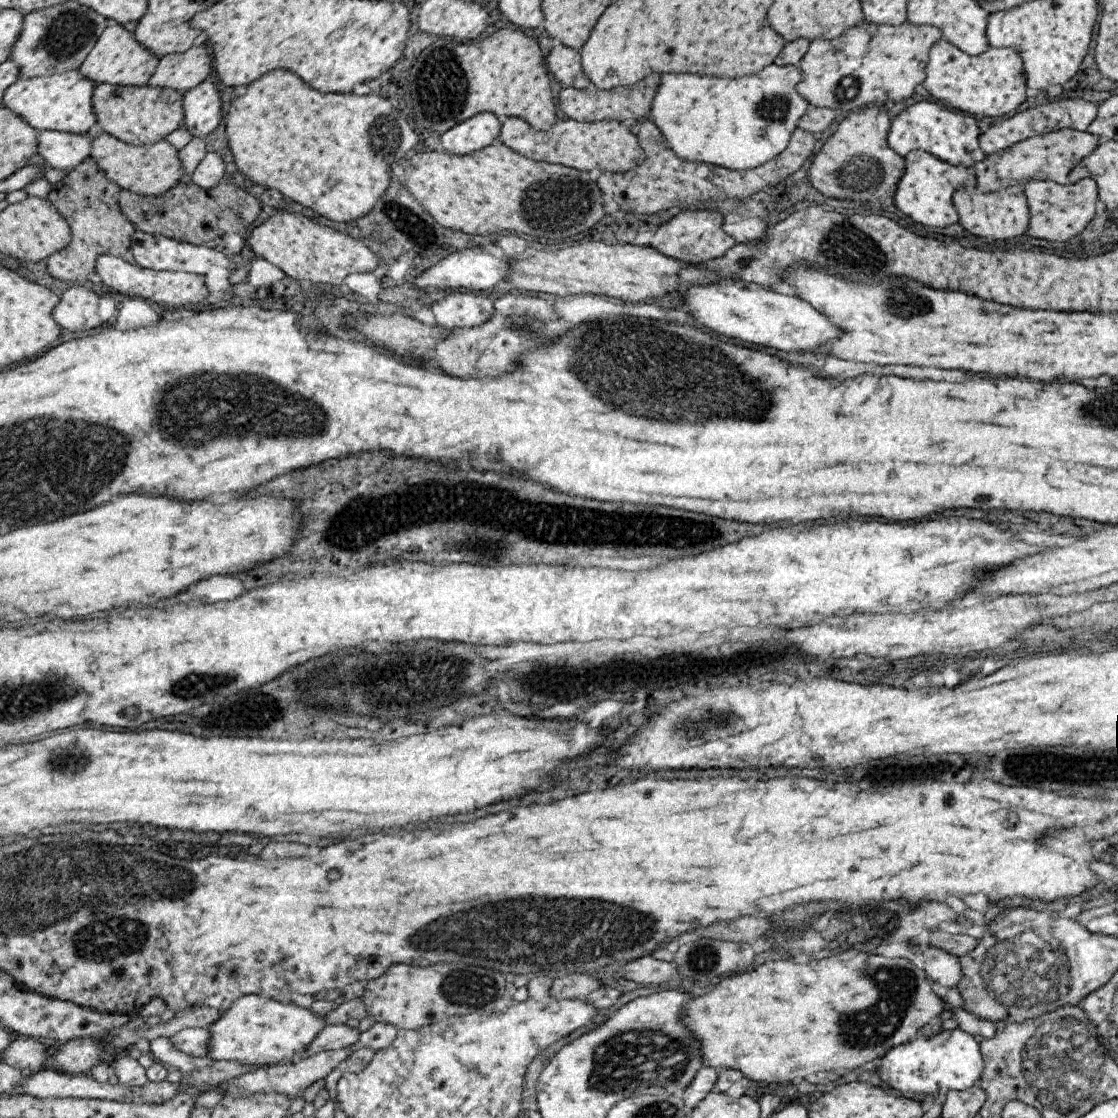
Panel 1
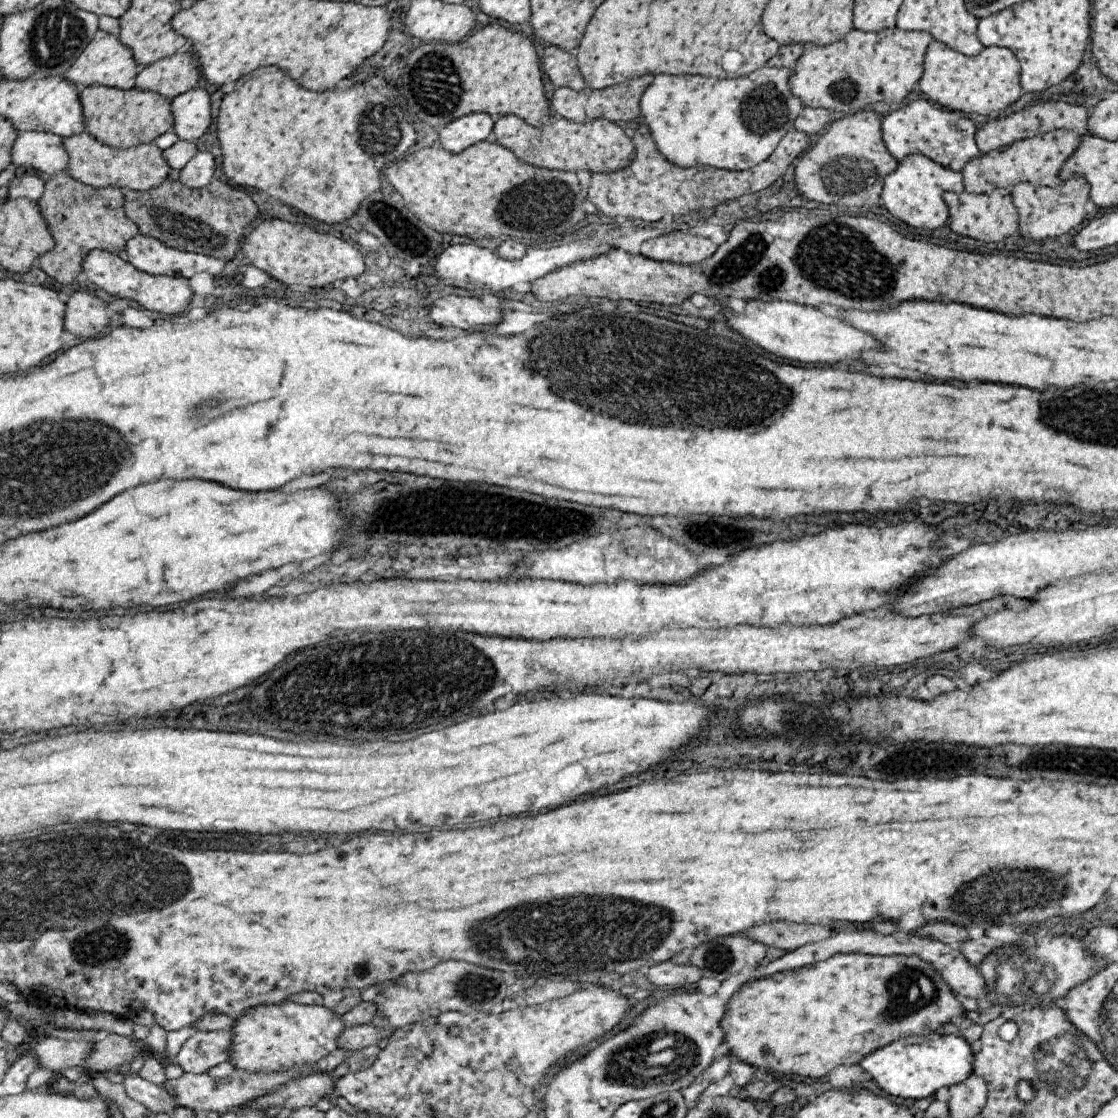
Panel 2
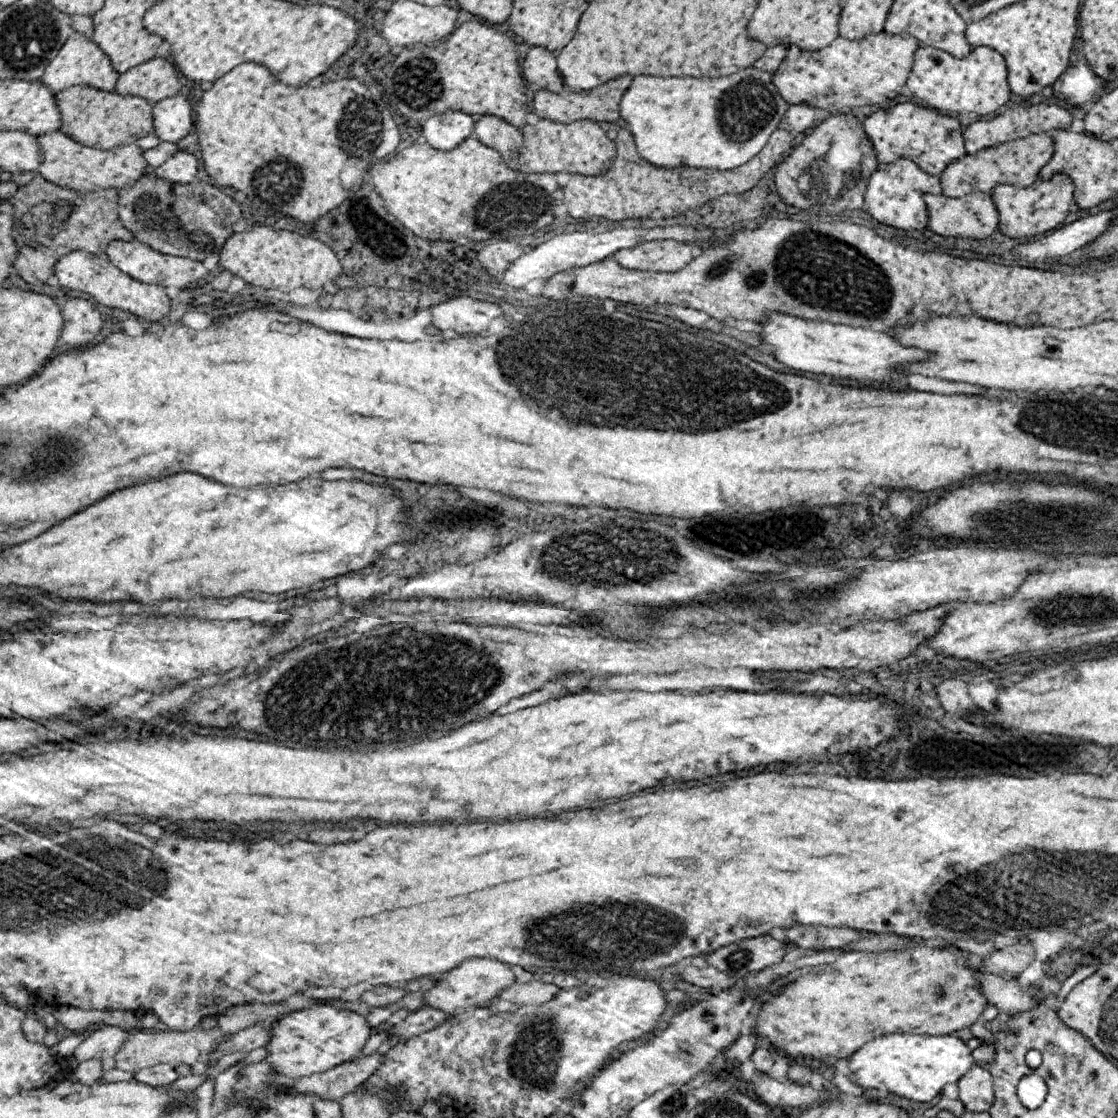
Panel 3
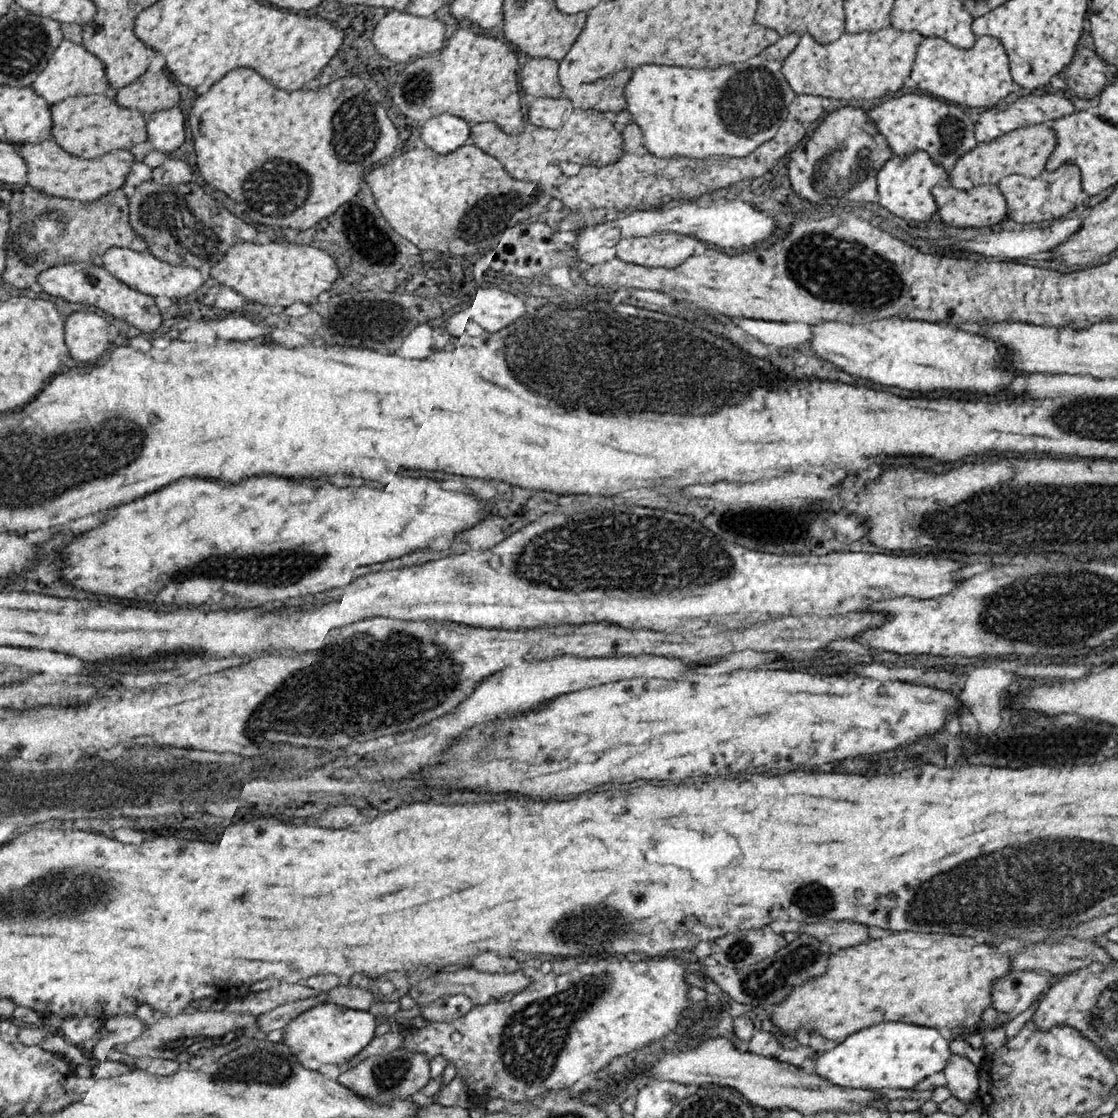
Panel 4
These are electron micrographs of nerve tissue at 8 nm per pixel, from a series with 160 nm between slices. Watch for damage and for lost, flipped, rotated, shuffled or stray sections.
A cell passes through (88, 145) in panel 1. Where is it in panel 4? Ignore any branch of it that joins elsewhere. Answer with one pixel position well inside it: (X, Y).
(1, 161)

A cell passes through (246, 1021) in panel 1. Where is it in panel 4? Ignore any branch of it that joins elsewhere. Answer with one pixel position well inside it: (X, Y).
(329, 1035)

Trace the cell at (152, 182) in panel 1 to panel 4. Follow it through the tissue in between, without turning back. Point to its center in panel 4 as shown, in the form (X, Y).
(52, 170)

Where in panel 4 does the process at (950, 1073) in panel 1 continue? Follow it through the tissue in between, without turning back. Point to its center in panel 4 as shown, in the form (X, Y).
(883, 1057)

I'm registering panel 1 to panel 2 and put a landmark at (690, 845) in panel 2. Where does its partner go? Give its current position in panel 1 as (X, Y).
(690, 845)

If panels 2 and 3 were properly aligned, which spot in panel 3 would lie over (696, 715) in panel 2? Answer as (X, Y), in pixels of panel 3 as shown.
(705, 714)

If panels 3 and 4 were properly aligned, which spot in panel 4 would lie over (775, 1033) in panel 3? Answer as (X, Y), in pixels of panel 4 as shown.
(771, 1025)

